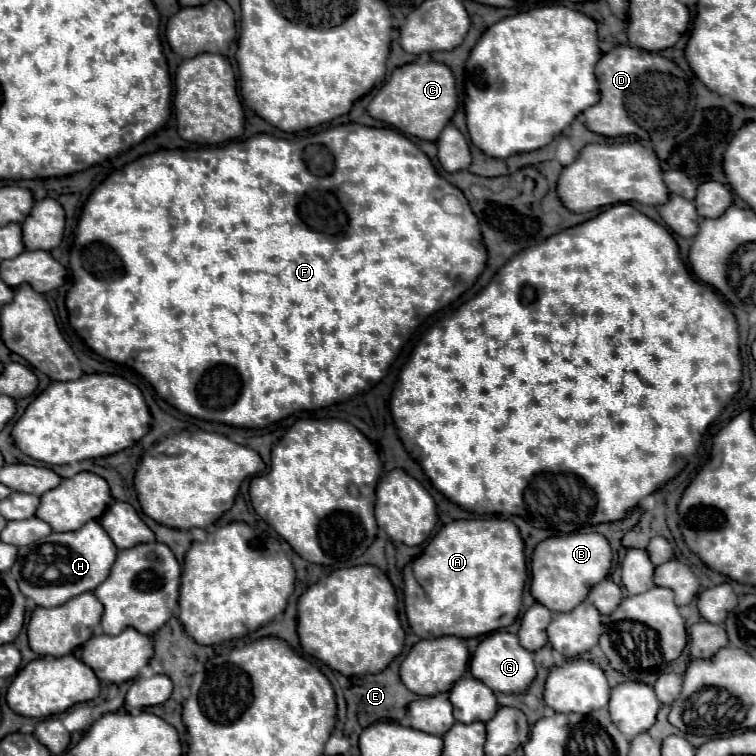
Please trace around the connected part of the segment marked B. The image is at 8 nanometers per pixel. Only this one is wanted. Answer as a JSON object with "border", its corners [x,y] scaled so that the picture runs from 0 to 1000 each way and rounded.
{"border":[[[780,704],[722,712],[706,725],[704,733],[701,786],[709,796],[714,796],[730,810],[759,807],[778,788],[778,780],[804,762],[807,743],[810,728],[796,706]]]}

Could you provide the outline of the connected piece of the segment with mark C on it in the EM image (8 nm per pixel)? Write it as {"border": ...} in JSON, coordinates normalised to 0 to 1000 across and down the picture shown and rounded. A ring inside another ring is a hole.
{"border":[[[557,71],[544,83],[524,90],[516,106],[500,119],[487,138],[487,151],[497,159],[519,164],[532,177],[550,180],[556,185],[577,185],[582,172],[595,161],[603,146],[601,101],[593,87],[571,79],[567,71]]]}

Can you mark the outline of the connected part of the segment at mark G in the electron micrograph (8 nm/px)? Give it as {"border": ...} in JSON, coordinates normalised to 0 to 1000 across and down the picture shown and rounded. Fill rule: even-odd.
{"border":[[[653,836],[632,852],[632,857],[622,873],[622,892],[627,897],[632,897],[635,902],[640,902],[653,915],[688,918],[688,915],[696,915],[696,910],[706,899],[709,881],[704,873],[704,862],[693,860],[685,852],[685,841],[680,841],[675,836]]]}

